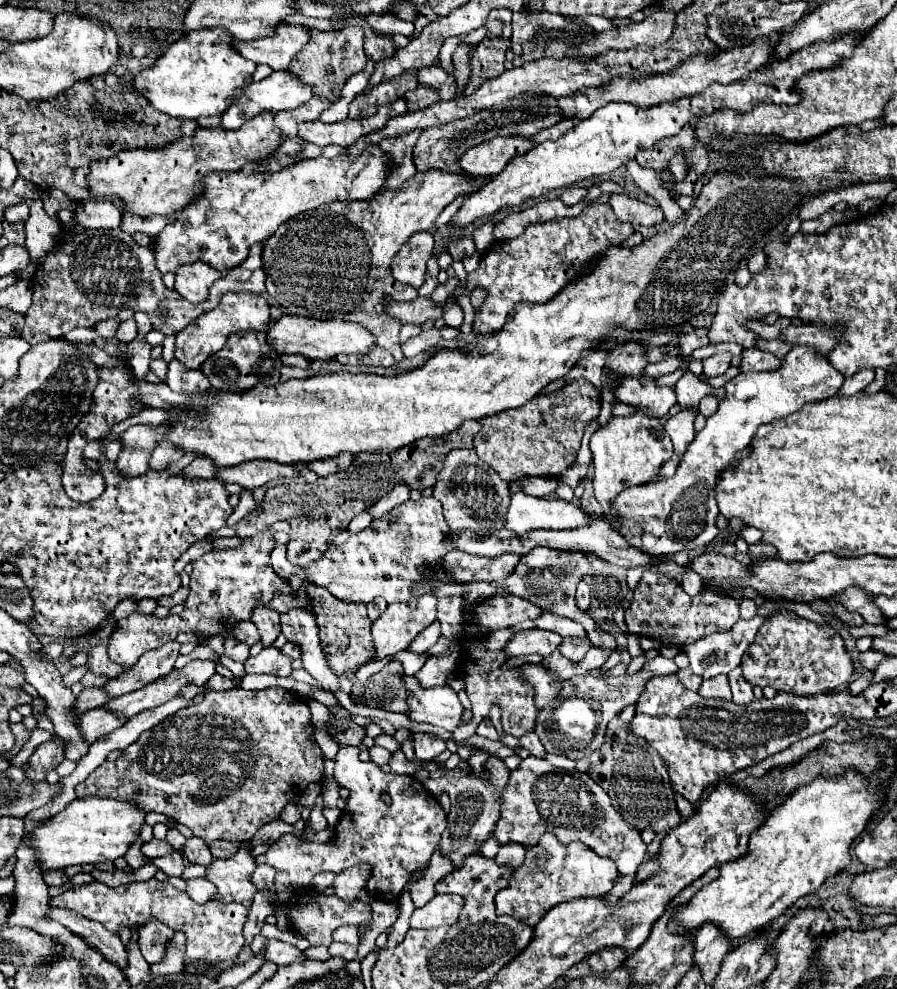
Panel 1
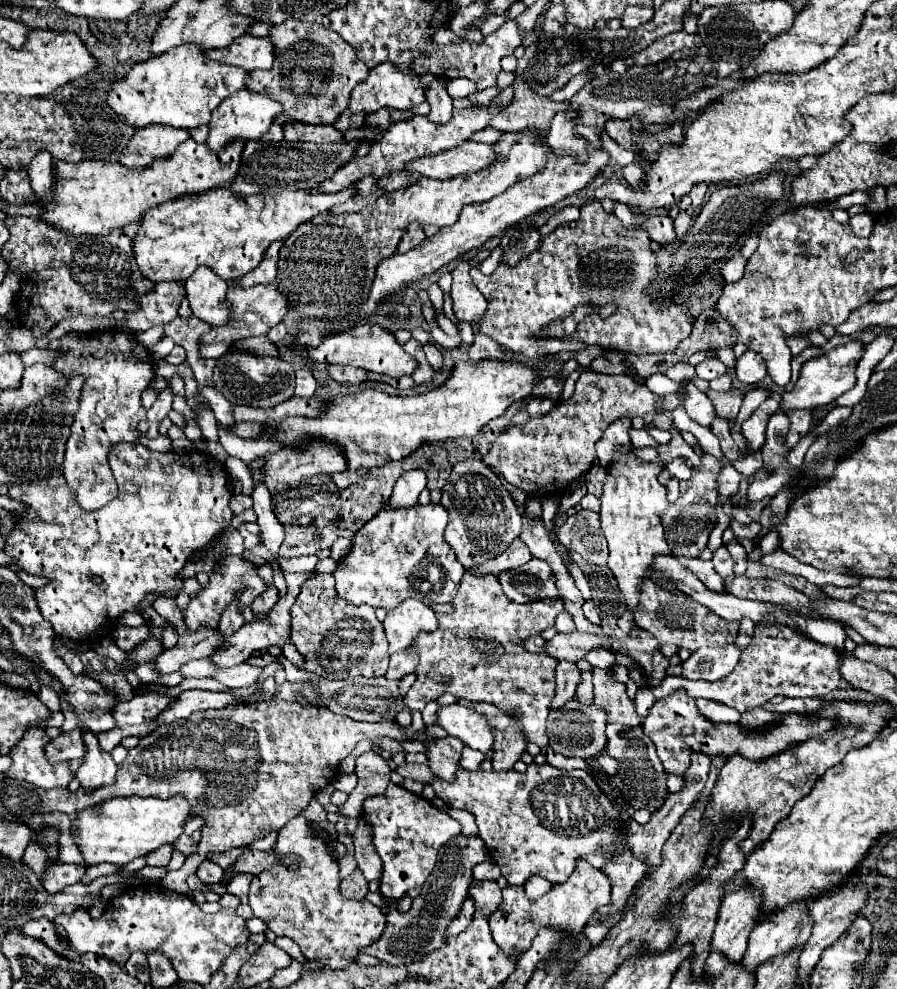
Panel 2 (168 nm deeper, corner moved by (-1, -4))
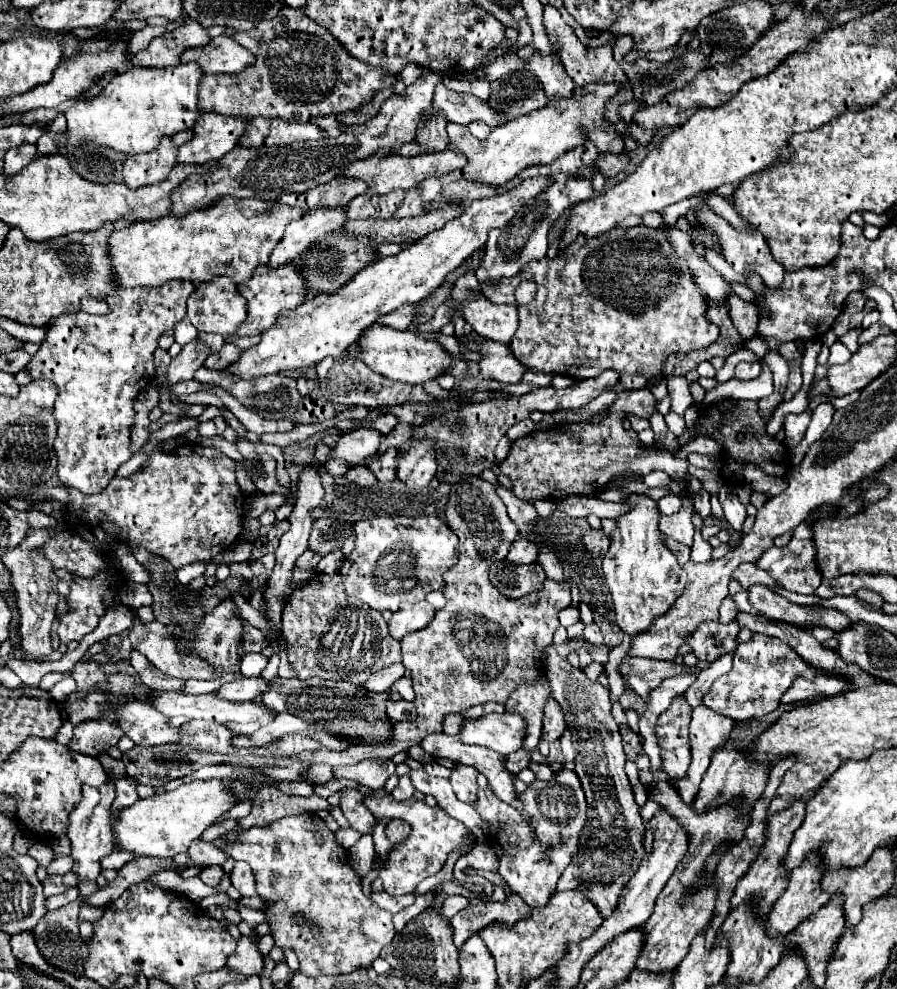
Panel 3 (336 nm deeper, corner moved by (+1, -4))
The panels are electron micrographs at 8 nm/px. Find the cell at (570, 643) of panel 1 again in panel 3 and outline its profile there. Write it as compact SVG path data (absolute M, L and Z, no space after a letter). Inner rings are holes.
M550 695L548 701L546 701L546 707L544 707L544 729L542 729L542 737L546 741L556 741L556 739L562 737L564 727L566 727L566 721L564 721L564 715L562 715L562 707Z

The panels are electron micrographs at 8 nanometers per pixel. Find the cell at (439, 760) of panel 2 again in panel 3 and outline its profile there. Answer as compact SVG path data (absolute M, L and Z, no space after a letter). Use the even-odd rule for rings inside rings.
M454 763L452 775L448 781L452 783L452 789L460 801L472 803L476 799L476 789L478 789L476 777L478 777L478 769L462 763Z

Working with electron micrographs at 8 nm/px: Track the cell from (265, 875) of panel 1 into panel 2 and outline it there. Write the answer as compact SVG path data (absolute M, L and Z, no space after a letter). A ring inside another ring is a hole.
M302 815L288 821L272 849L272 855L284 859L286 855L298 857L298 867L290 869L282 863L264 869L250 885L250 907L254 917L262 919L276 935L290 937L302 949L308 961L318 961L332 969L352 965L358 953L384 933L388 909L378 909L368 899L346 899L340 893L338 859L328 843L316 835L316 827Z

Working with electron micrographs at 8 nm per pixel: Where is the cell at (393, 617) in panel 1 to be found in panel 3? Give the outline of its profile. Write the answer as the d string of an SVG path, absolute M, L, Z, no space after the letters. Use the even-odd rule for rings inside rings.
M420 601L414 605L404 605L402 609L398 609L392 615L392 619L388 623L388 631L394 639L400 641L404 635L424 629L432 621L432 617L434 617L434 609L426 601Z

